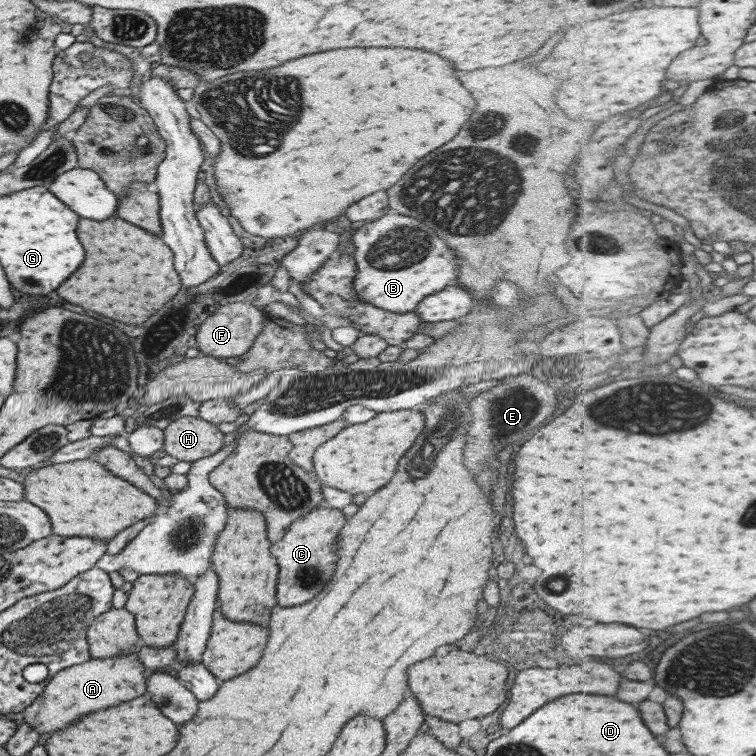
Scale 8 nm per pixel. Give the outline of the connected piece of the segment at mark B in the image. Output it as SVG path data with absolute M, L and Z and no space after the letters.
M390 211L351 234L351 258L355 262L355 277L351 289L359 302L393 314L411 312L429 294L453 284L457 277L457 262L443 240L418 219Z

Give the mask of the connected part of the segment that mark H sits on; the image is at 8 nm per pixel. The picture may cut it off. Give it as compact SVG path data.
M199 416L177 418L166 426L162 435L165 454L188 463L212 455L223 444L223 435L216 425Z

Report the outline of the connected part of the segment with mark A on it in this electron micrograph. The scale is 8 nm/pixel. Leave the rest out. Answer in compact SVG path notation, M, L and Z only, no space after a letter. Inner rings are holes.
M137 654L107 659L90 658L88 662L69 666L53 674L39 696L22 710L22 722L39 734L53 734L67 728L85 714L105 710L144 695L147 672L138 662Z

